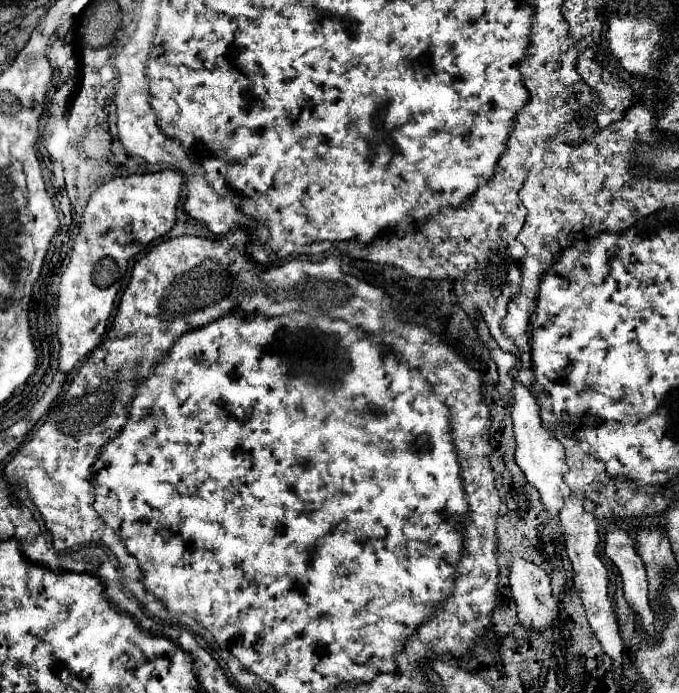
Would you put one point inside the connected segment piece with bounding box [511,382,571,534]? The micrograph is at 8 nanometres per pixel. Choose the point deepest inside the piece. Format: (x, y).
(541, 457)

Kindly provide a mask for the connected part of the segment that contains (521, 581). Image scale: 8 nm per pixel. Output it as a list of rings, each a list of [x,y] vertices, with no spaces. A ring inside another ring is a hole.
[[[513,560],[509,584],[517,604],[517,616],[533,632],[549,630],[559,616],[549,582],[549,576],[533,562]]]

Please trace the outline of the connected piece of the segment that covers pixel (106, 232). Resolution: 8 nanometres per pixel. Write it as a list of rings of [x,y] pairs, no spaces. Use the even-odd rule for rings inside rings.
[[[167,168],[153,174],[113,178],[91,194],[83,210],[81,232],[61,273],[57,302],[61,354],[57,376],[65,378],[67,372],[101,342],[121,286],[117,262],[128,261],[141,252],[141,242],[151,244],[173,228],[181,184],[181,174]]]

